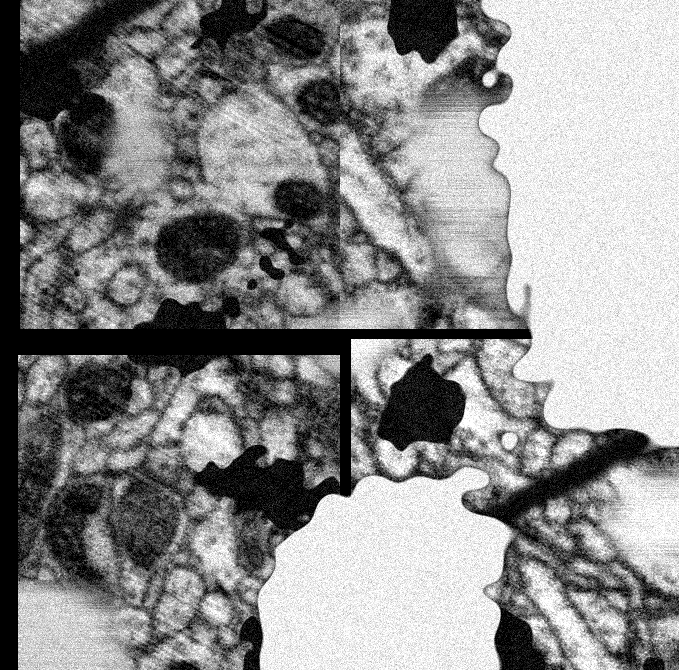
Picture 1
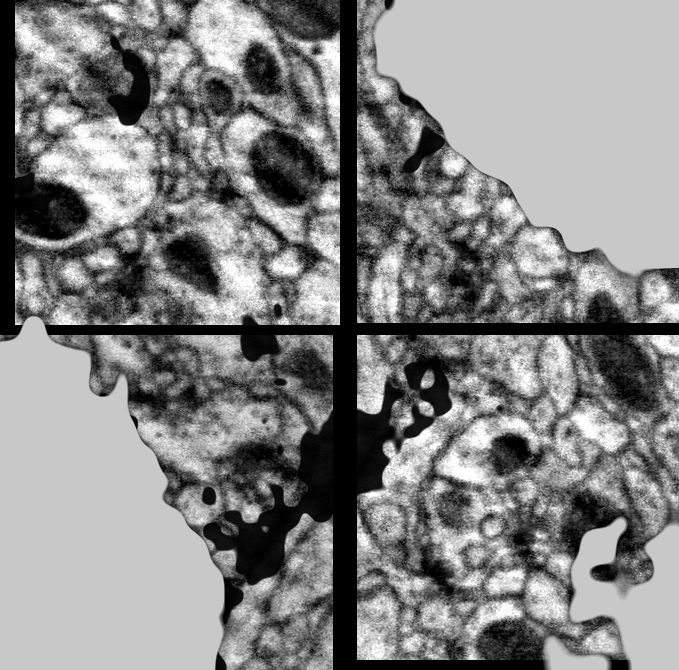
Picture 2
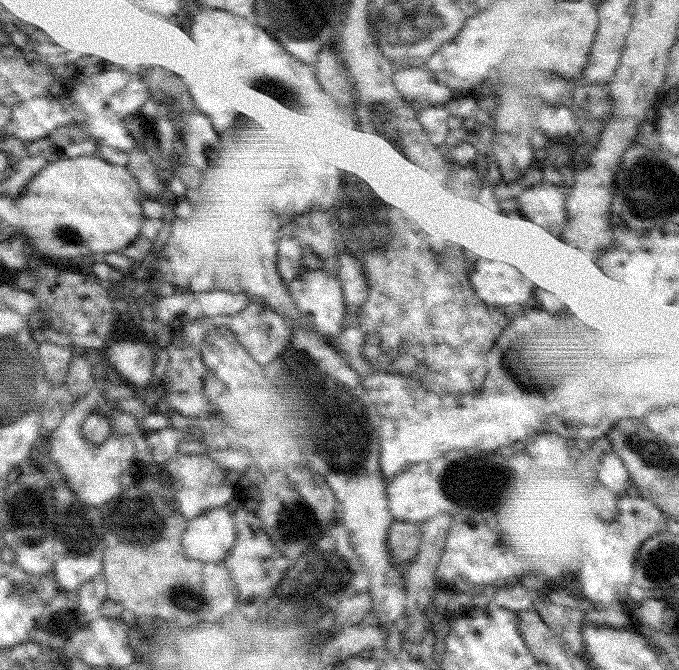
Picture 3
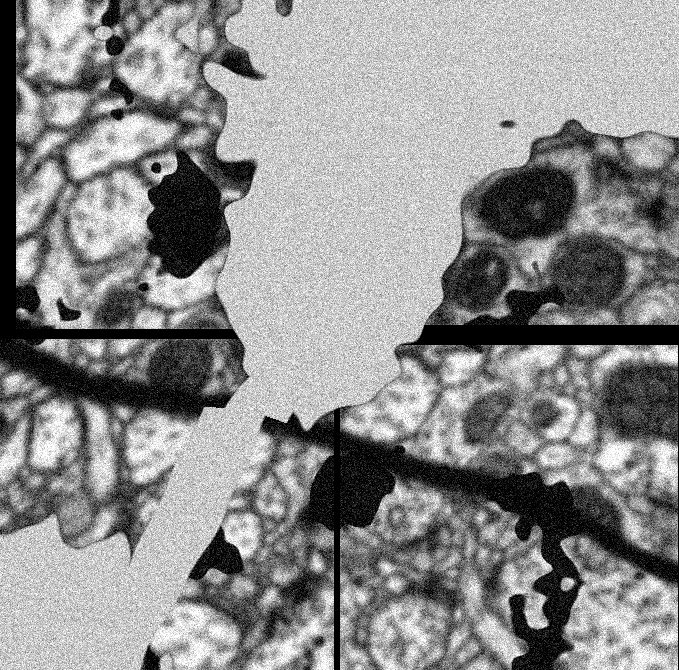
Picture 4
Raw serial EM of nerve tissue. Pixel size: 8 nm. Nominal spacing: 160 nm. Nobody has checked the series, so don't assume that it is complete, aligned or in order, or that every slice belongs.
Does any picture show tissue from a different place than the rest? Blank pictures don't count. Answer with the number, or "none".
4

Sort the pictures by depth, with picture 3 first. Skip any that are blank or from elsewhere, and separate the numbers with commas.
3, 2, 1

